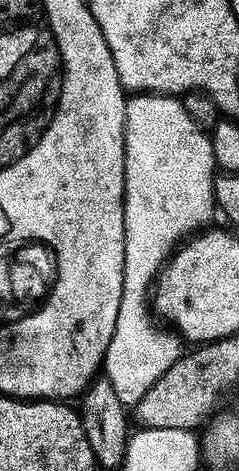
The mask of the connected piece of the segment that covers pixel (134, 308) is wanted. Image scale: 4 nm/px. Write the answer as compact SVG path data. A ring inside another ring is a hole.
M135 94L127 101L127 133L125 134L125 190L123 217L125 218L125 278L121 286L121 306L117 306L117 326L109 338L102 371L113 382L117 398L125 406L134 406L152 389L153 384L185 352L185 344L174 331L157 323L149 297L153 285L172 252L188 238L206 229L217 216L215 182L217 169L213 158L211 137L199 123L189 116L178 96Z

